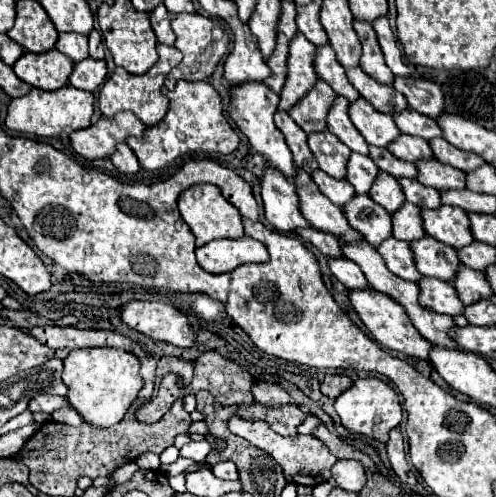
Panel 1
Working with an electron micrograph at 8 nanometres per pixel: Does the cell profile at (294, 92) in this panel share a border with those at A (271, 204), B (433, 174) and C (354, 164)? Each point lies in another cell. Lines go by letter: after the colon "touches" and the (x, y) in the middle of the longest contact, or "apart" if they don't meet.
A: apart
B: apart
C: apart

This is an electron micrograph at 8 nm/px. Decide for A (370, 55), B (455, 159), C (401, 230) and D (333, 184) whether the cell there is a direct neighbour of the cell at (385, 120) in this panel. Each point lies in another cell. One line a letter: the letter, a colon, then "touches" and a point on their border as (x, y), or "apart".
A: apart
B: apart
C: apart
D: apart

